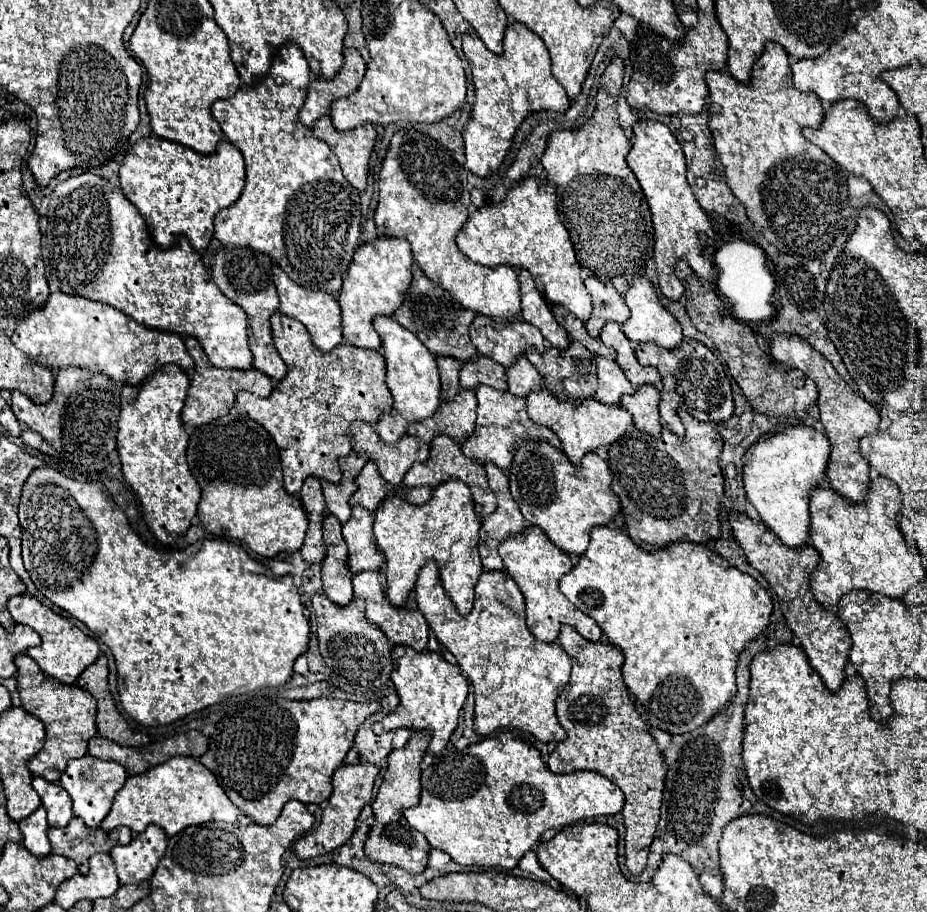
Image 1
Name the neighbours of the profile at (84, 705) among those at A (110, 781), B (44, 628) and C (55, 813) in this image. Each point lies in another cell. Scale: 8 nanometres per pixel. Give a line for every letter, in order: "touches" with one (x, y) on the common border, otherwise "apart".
A: touches (68, 762)
B: touches (45, 673)
C: touches (45, 778)

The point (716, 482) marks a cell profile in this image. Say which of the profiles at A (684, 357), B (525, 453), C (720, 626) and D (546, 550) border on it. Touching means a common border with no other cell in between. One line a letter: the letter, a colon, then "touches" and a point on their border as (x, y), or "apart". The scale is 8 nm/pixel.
A: touches (693, 415)
B: touches (611, 487)
C: touches (662, 546)
D: apart

